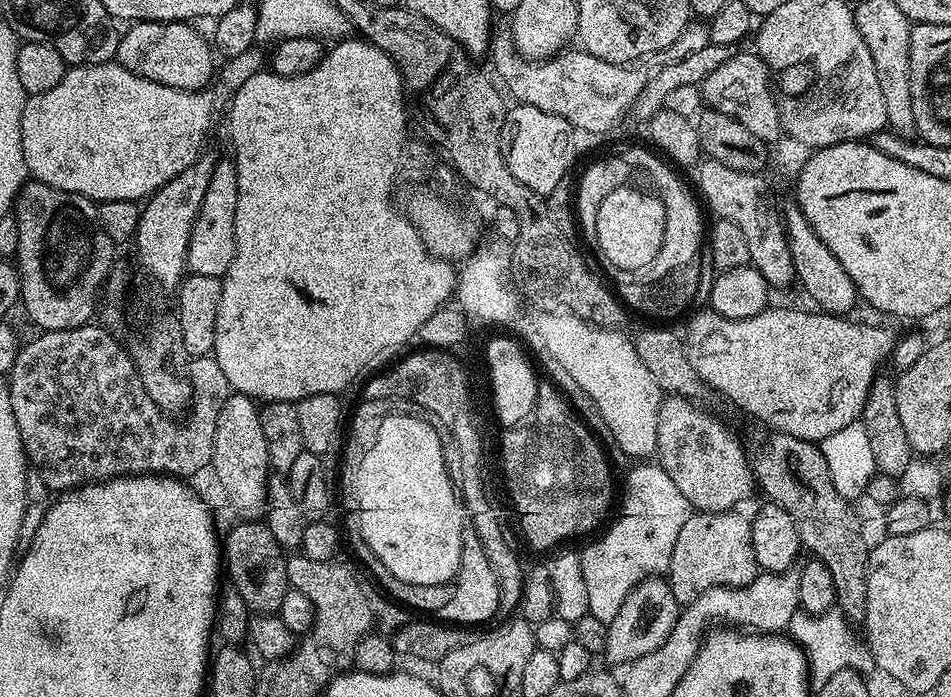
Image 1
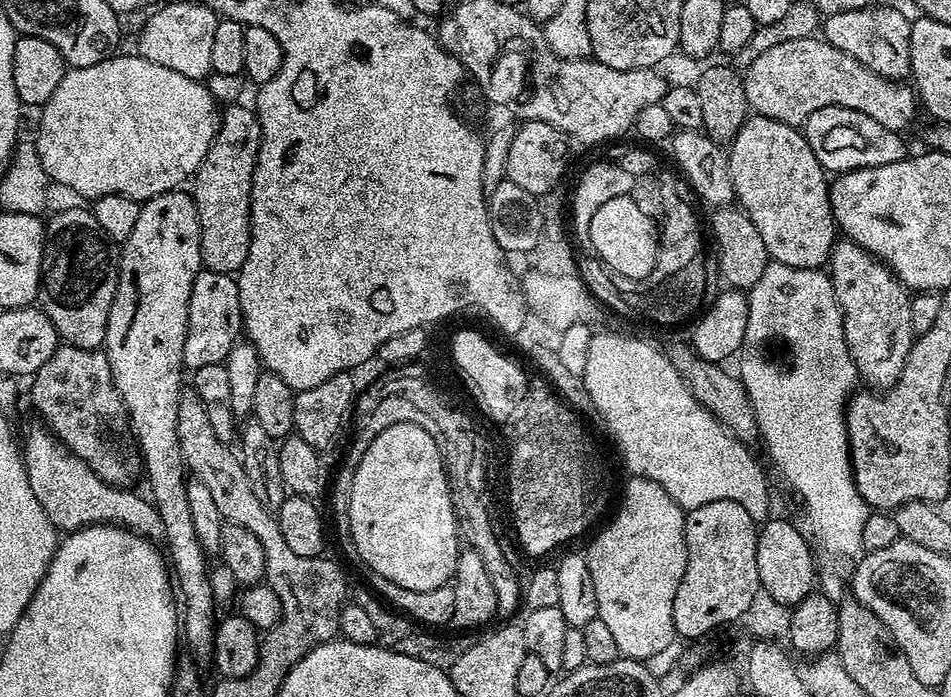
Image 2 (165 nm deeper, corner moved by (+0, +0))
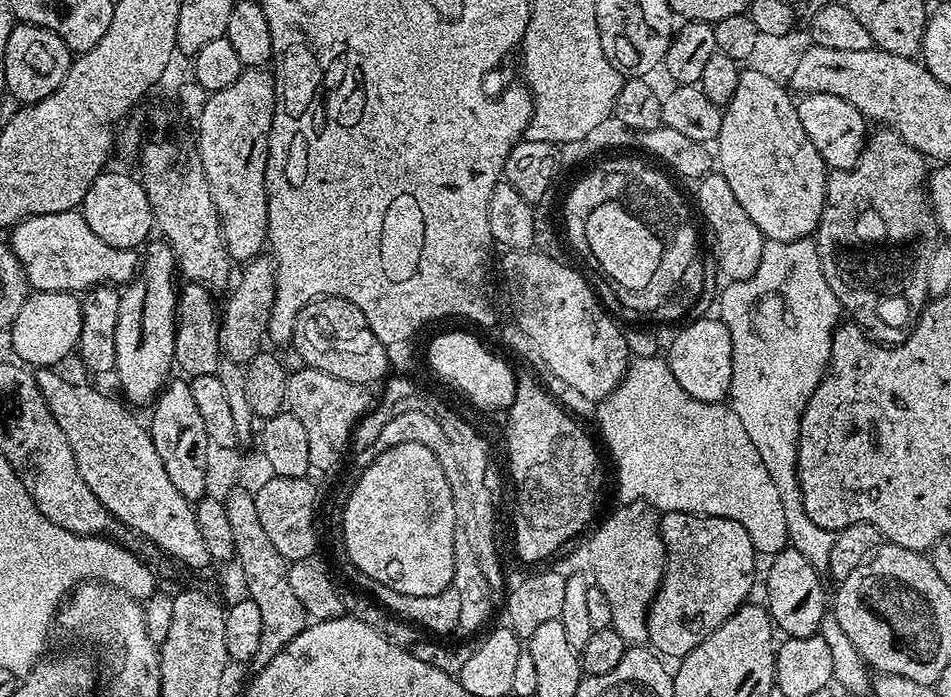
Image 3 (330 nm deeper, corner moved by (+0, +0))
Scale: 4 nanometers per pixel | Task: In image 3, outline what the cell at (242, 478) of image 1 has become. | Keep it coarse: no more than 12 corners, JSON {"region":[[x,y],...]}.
{"region":[[272,257],[243,265],[220,342],[227,359],[247,366],[265,347],[276,277]]}

